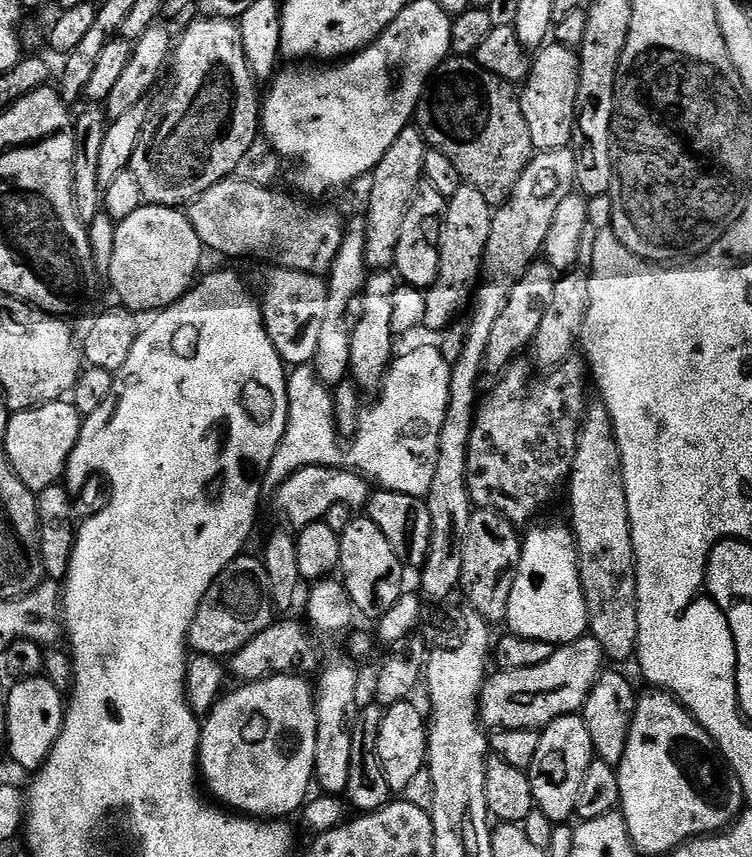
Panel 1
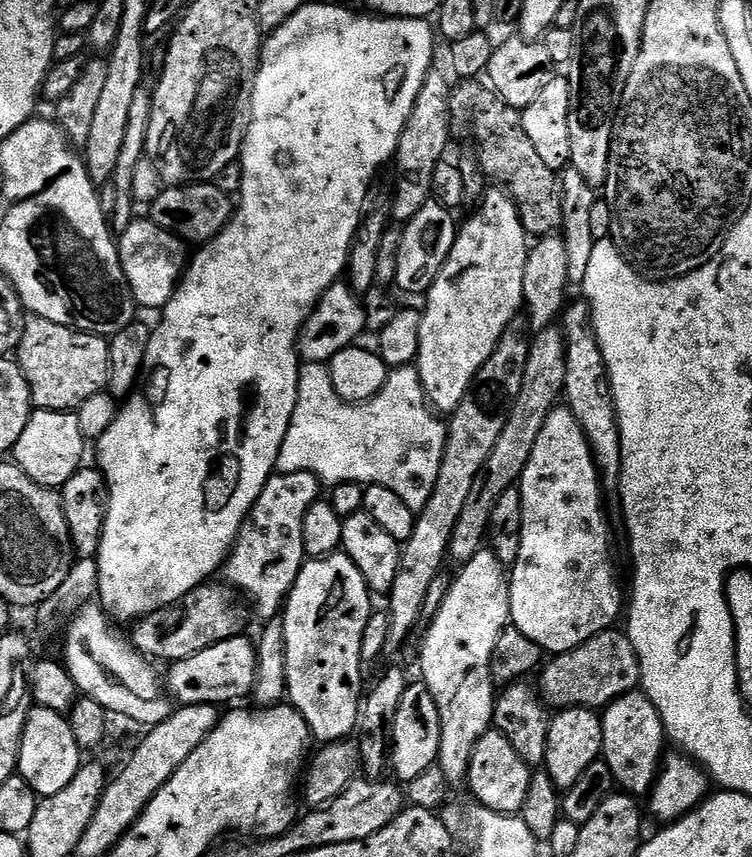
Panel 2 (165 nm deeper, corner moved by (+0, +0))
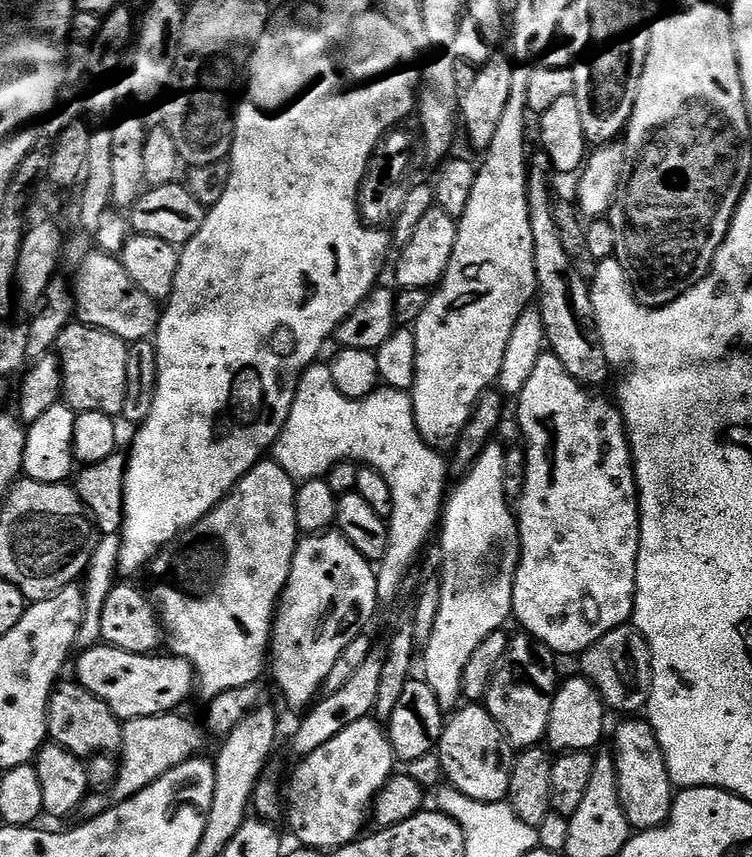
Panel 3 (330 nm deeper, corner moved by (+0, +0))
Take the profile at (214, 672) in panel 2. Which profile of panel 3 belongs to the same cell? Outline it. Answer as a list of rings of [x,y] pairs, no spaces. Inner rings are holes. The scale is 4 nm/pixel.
[[[107,646],[85,648],[75,657],[75,683],[81,684],[90,694],[102,698],[106,706],[121,722],[134,718],[161,716],[176,712],[179,704],[191,698],[197,687],[196,672],[190,662],[171,654],[134,654]]]

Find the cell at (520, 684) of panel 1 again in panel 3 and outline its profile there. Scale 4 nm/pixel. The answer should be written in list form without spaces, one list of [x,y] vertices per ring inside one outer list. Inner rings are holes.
[[[625,626],[610,630],[594,646],[590,646],[578,657],[579,675],[587,680],[603,700],[605,709],[620,714],[636,714],[647,709],[652,685],[652,659],[647,642],[635,627]]]

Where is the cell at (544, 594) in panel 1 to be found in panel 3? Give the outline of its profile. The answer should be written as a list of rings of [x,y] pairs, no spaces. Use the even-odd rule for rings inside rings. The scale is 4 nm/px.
[[[550,350],[538,358],[526,390],[518,398],[520,404],[520,432],[526,449],[526,474],[524,475],[524,494],[518,501],[518,523],[520,526],[520,565],[514,578],[512,595],[512,616],[521,624],[527,635],[548,647],[553,654],[560,652],[564,656],[579,657],[598,638],[610,630],[625,627],[631,621],[632,607],[636,597],[636,559],[640,545],[640,497],[636,495],[636,471],[632,465],[632,451],[628,445],[628,433],[624,431],[624,419],[620,417],[619,407],[615,403],[607,404],[600,394],[593,394],[573,376],[566,374],[566,366]]]

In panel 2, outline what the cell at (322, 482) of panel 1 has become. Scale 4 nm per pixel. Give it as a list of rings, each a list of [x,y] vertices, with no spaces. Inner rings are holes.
[[[309,472],[273,474],[266,482],[262,494],[258,494],[251,516],[240,527],[240,536],[228,553],[222,569],[223,579],[237,593],[245,592],[252,599],[261,621],[267,622],[281,611],[288,591],[296,581],[296,572],[292,569],[305,563],[302,518],[306,518],[306,510],[310,510],[310,506],[321,499],[320,488],[322,481]]]

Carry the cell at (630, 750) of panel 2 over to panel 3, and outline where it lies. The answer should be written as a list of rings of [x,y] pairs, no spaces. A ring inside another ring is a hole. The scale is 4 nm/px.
[[[624,718],[612,736],[610,755],[618,774],[618,794],[620,805],[628,819],[629,829],[636,832],[648,832],[668,823],[672,812],[674,785],[666,758],[662,754],[662,746],[658,742],[656,732],[644,718]]]

